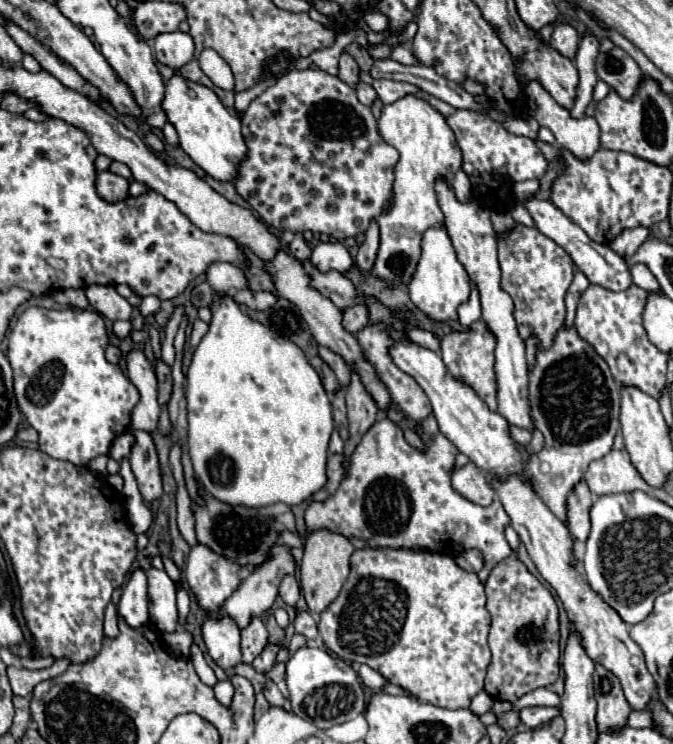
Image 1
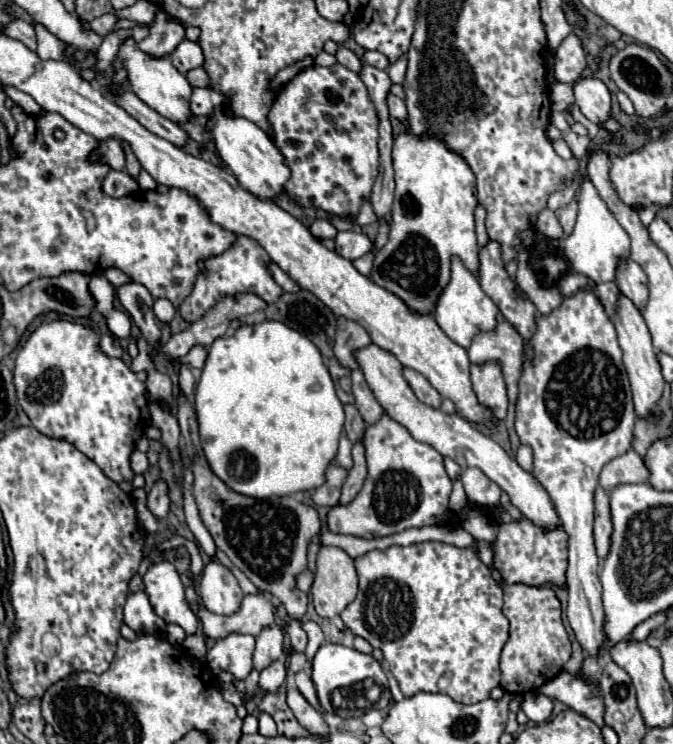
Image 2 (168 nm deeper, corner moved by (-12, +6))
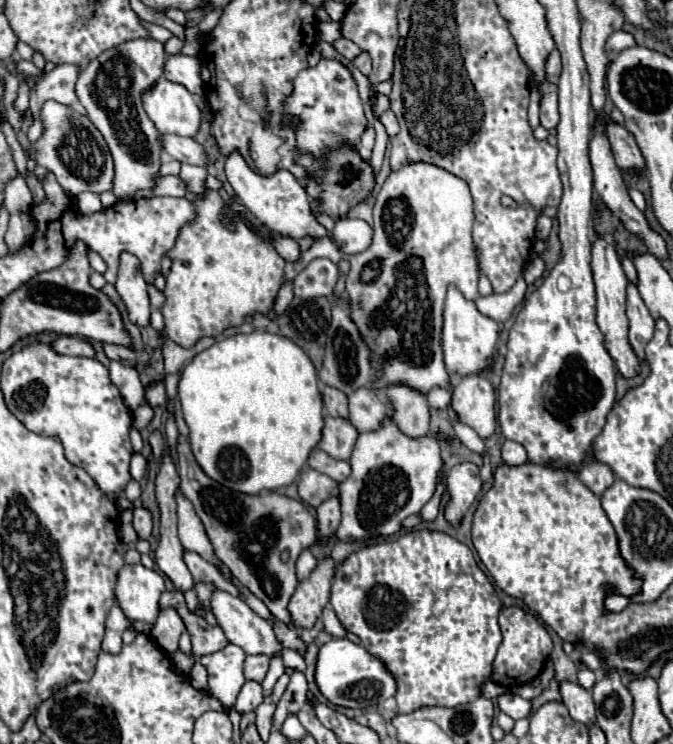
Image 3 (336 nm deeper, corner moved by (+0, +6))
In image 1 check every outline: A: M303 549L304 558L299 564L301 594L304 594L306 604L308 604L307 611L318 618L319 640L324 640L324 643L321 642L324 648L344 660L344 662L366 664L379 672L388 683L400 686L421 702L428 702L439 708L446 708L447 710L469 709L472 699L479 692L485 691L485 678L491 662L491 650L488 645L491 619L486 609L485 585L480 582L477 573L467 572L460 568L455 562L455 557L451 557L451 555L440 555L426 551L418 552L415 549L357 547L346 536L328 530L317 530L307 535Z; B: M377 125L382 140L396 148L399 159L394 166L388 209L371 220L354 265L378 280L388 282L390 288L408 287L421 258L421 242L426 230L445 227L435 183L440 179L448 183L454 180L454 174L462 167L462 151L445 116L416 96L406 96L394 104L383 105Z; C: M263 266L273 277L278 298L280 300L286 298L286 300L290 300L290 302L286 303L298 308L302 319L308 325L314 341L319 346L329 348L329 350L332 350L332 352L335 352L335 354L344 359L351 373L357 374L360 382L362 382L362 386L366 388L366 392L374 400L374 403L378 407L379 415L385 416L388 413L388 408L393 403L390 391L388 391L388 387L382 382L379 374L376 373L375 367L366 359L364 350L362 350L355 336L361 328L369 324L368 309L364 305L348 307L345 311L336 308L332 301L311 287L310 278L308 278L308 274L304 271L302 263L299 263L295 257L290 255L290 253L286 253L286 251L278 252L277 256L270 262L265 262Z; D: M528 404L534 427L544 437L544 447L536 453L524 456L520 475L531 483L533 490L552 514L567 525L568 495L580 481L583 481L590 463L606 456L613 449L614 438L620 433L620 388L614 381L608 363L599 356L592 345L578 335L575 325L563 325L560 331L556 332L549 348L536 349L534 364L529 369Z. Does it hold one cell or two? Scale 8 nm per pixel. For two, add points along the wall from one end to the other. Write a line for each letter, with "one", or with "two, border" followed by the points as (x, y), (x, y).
A: two, border (356, 546), (349, 556), (349, 572), (343, 586), (338, 595), (318, 617)
B: two, border (375, 218), (378, 227), (378, 249), (369, 272)
C: two, border (343, 311), (342, 326), (354, 335)
D: one

